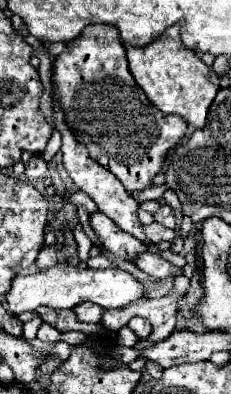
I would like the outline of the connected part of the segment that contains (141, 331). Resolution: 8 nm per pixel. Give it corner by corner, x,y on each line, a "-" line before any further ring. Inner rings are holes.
132,317
132,319
130,319
130,323
128,323
128,327
130,327
138,337
148,337
148,335
150,335
150,331
152,331
150,321
148,321
148,319
144,319
144,317

